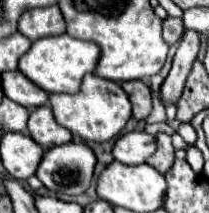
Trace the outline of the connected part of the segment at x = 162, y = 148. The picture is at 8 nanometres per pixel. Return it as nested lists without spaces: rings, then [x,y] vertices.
[[[159,133],[159,135],[157,135],[157,151],[155,151],[153,157],[147,159],[147,163],[149,163],[151,167],[159,169],[159,173],[165,175],[165,173],[171,169],[173,161],[175,161],[175,149],[173,149],[173,145],[171,145],[171,137],[165,135],[165,133]]]

